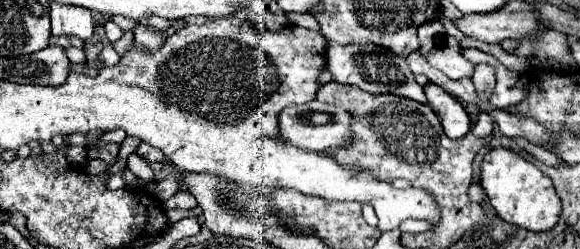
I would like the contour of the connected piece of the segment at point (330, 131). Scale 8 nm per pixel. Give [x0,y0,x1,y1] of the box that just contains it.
[279,100,351,150]

